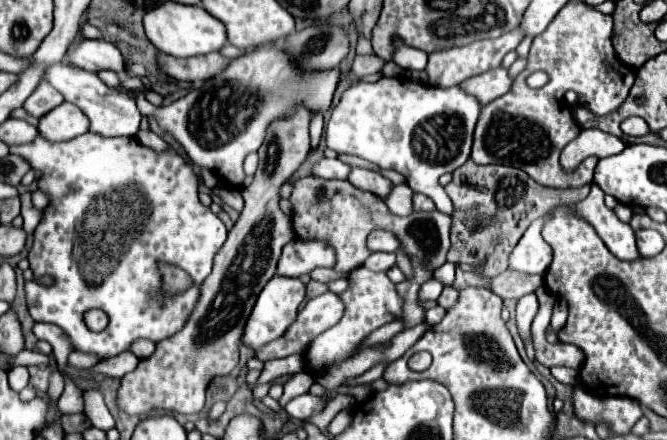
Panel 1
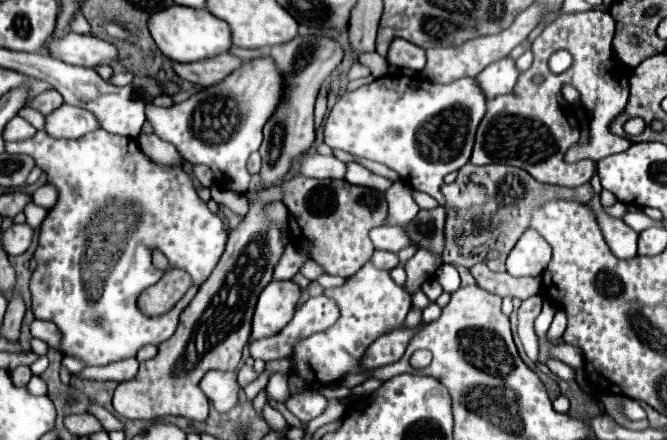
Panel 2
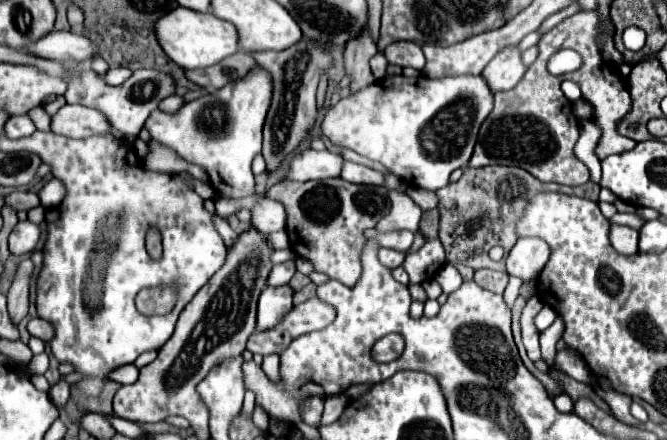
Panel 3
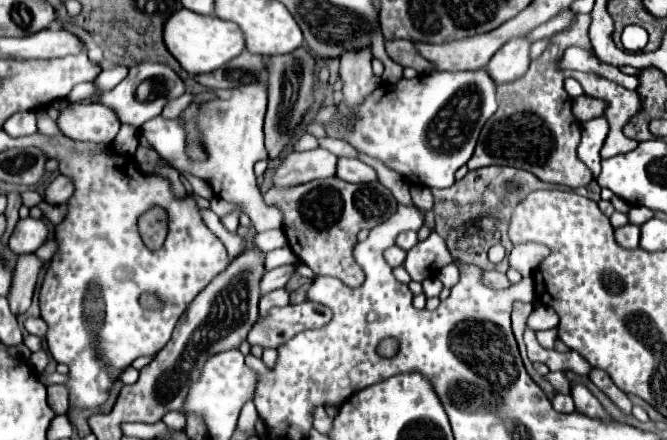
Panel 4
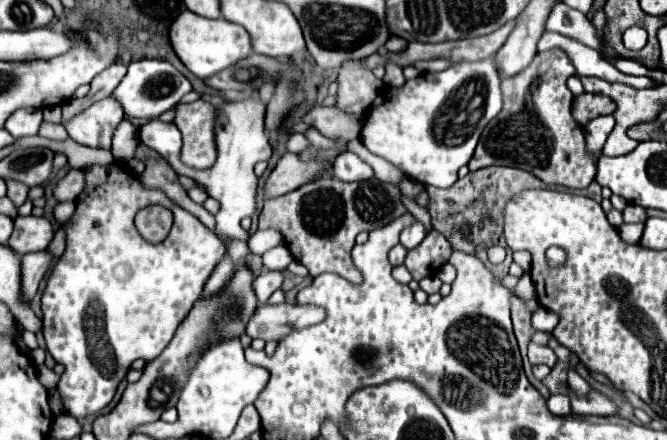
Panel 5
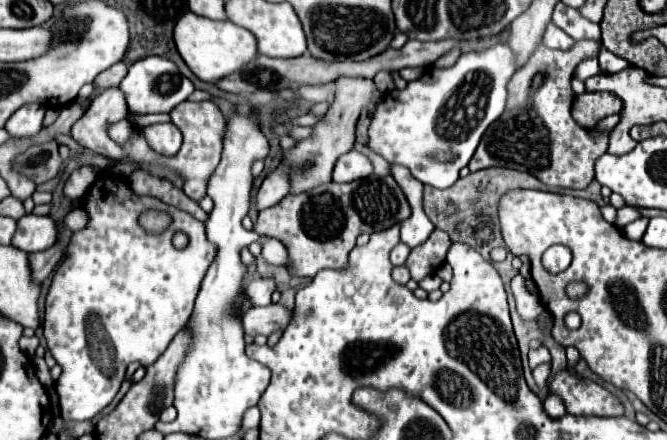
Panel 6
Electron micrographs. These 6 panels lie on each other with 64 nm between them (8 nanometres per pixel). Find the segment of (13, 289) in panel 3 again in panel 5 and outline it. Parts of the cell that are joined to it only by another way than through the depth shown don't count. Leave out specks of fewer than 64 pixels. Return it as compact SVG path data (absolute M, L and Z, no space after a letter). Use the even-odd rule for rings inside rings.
M34 252L34 254L24 254L22 256L22 292L24 292L24 300L32 300L38 284L42 280L42 276L46 274L48 266L52 262L52 256L48 252Z

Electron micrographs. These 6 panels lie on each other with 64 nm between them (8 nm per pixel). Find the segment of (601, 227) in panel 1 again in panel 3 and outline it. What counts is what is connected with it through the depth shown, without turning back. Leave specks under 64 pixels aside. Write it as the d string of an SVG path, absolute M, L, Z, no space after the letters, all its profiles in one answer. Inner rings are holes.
M584 120L582 130L580 130L580 138L578 138L576 148L574 148L576 158L588 166L588 170L592 174L590 180L596 184L600 182L600 160L594 154L598 138L600 138L600 128L592 120ZM610 224L610 244L622 256L636 254L638 252L638 230L620 226L620 224Z

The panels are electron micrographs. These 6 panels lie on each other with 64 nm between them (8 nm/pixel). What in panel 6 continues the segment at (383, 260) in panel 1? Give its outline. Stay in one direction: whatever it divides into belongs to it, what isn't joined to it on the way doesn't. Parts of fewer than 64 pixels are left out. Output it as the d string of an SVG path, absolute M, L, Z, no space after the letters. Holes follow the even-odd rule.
M396 244L394 248L392 248L392 252L390 252L390 262L392 262L392 266L402 266L404 262L406 262L406 258L408 258L408 254L410 254L410 248L406 246L406 244Z

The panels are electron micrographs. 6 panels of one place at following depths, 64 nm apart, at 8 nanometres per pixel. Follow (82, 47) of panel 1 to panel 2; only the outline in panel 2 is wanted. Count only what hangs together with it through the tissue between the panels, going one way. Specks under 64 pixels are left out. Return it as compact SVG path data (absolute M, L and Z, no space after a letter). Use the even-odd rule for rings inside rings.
M70 32L62 40L50 40L44 46L58 60L84 68L96 68L100 64L110 64L118 60L116 46L96 36L80 36Z

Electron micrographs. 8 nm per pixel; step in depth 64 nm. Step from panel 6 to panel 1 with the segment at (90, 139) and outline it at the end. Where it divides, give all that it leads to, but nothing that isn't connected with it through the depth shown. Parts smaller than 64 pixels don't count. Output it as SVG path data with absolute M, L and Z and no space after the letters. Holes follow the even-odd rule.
M62 102L50 114L44 114L38 120L38 132L50 142L72 140L88 132L88 118L80 108L70 102Z

